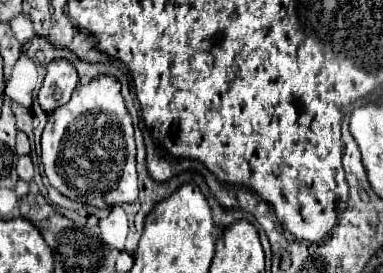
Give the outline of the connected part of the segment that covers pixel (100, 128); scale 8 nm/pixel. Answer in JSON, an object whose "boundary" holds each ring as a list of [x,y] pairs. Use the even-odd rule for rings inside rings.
{"boundary":[[[98,75],[90,83],[78,85],[70,101],[48,115],[48,123],[42,131],[42,165],[50,185],[72,201],[88,203],[102,209],[132,203],[138,197],[134,127],[124,97],[120,95],[120,81],[116,77]]]}

